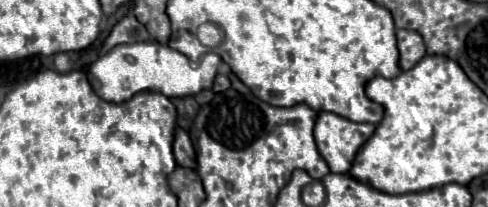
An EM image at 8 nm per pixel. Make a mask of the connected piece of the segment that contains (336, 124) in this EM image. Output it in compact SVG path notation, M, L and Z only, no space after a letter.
M318 113L314 139L318 153L324 157L332 173L348 173L358 149L372 135L372 123L354 123L334 113Z

